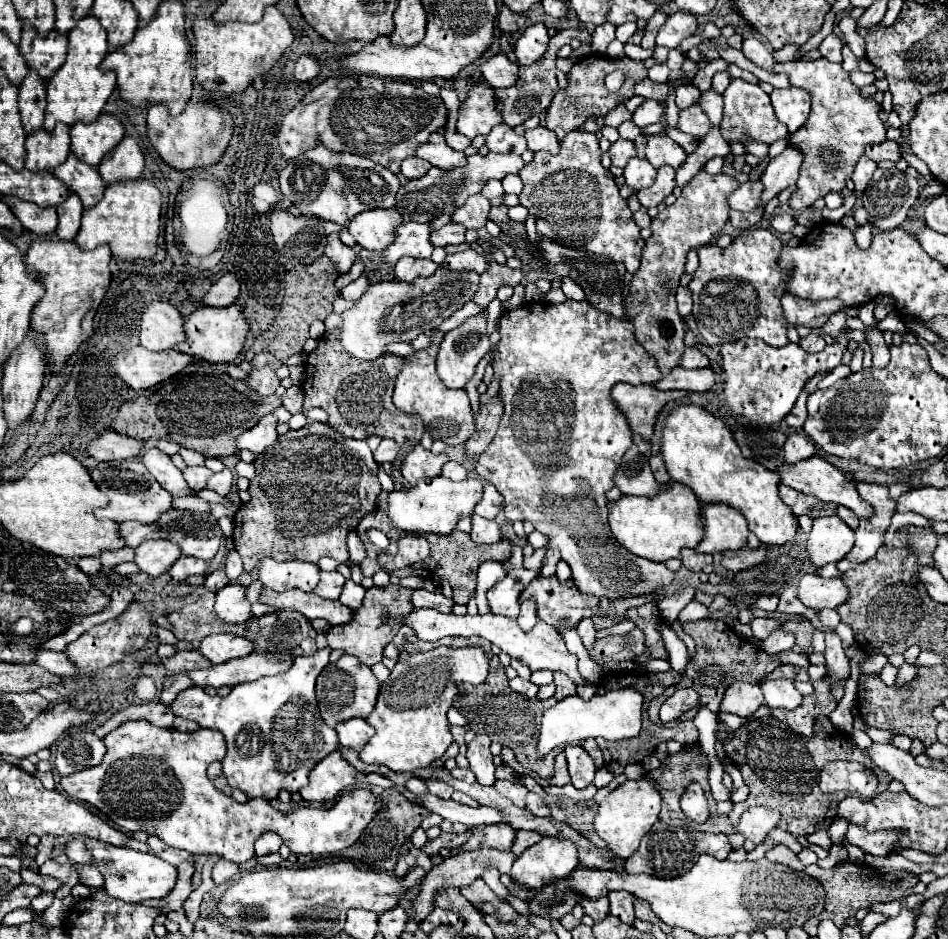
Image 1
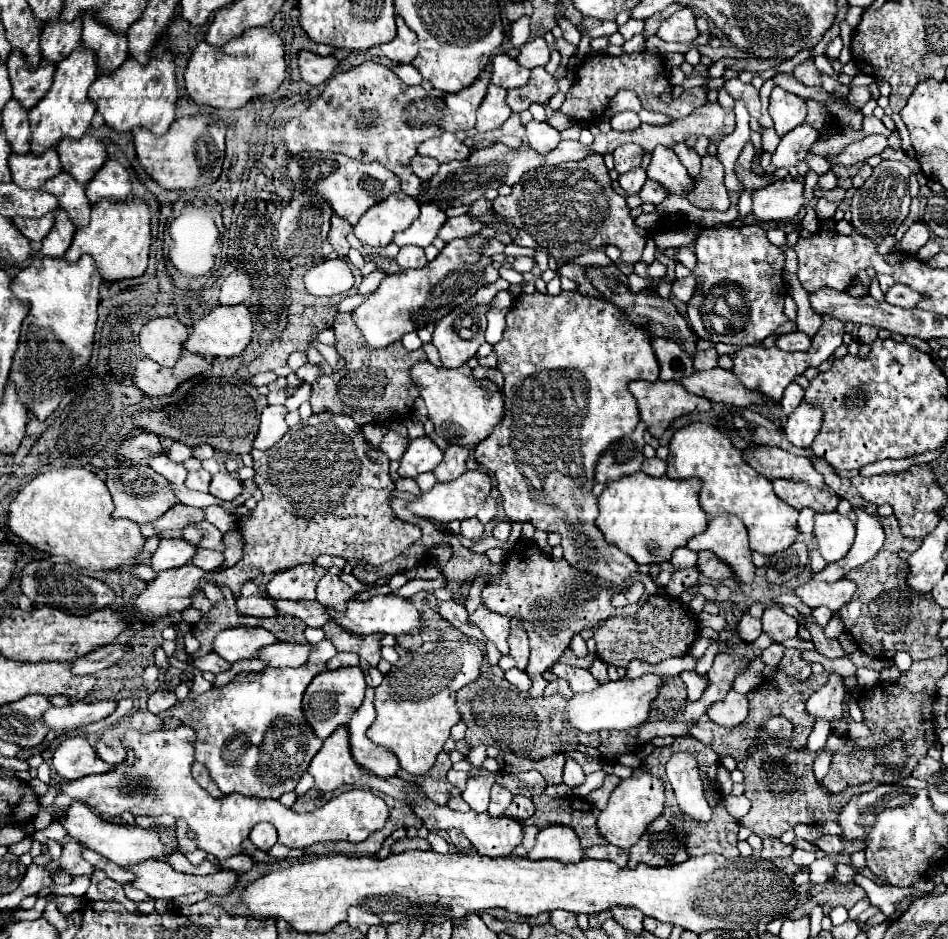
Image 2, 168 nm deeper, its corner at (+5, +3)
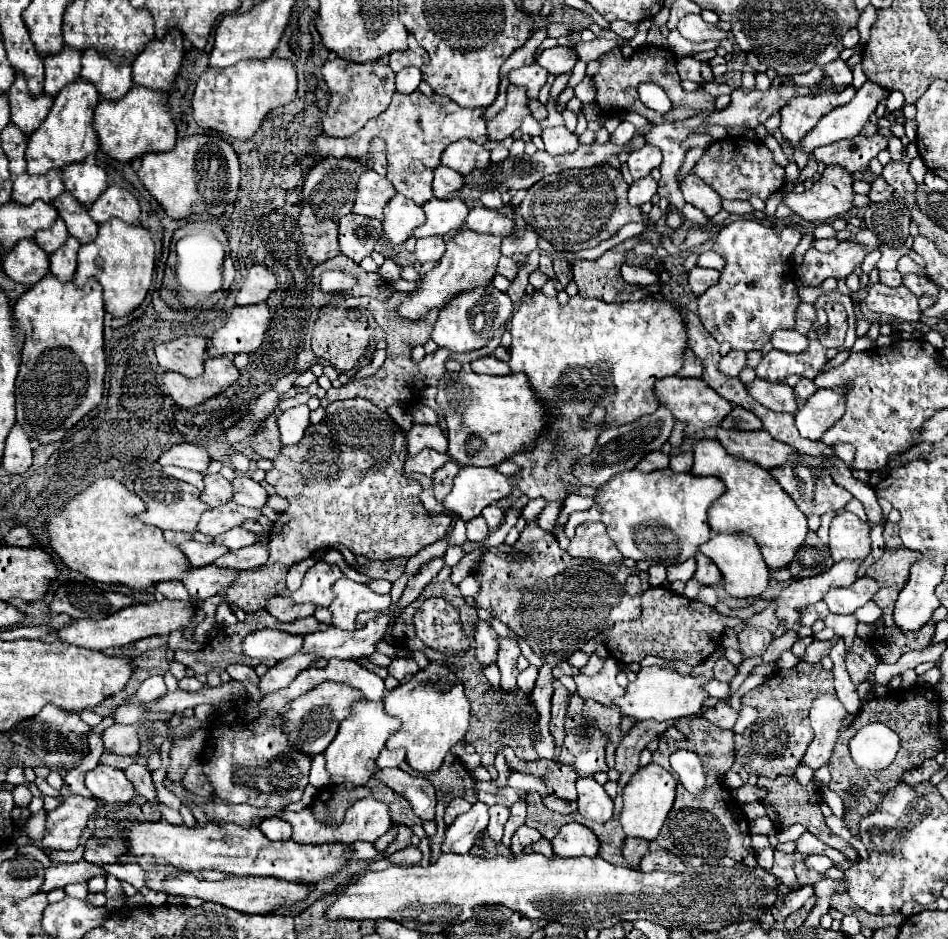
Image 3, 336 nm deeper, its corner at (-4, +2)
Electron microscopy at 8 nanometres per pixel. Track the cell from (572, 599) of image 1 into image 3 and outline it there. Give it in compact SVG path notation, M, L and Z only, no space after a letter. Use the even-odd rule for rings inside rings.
M536 521L526 525L514 545L498 545L488 549L474 571L480 579L480 593L476 595L478 607L490 611L494 617L506 623L532 647L532 651L544 663L548 663L546 667L542 665L530 699L538 709L542 723L542 735L536 743L536 753L544 759L556 759L554 739L548 733L550 699L554 691L552 669L558 663L566 661L574 651L582 649L584 643L596 637L600 631L620 621L638 619L642 613L640 599L628 597L628 593L624 591L624 583L626 577L634 573L640 575L642 583L646 583L650 589L648 575L644 571L634 571L628 567L576 559L562 551L556 537L548 531L542 531Z

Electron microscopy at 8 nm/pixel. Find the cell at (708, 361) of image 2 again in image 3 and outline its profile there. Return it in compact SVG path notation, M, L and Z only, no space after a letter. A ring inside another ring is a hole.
M734 349L728 355L724 355L718 365L718 369L728 377L736 377L744 367L746 367L746 353Z

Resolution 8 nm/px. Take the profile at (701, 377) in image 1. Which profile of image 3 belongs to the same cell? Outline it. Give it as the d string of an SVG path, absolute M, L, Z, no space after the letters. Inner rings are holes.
M754 379L752 383L746 385L746 391L760 405L764 405L772 411L794 413L798 409L796 395L794 395L792 387L788 387L786 383L770 383L770 381L764 381L764 379Z

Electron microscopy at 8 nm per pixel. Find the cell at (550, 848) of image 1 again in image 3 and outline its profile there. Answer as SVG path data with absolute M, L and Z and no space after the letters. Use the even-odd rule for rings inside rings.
M568 823L560 827L556 837L552 839L552 851L558 857L594 857L598 855L598 839L596 835L580 823Z

